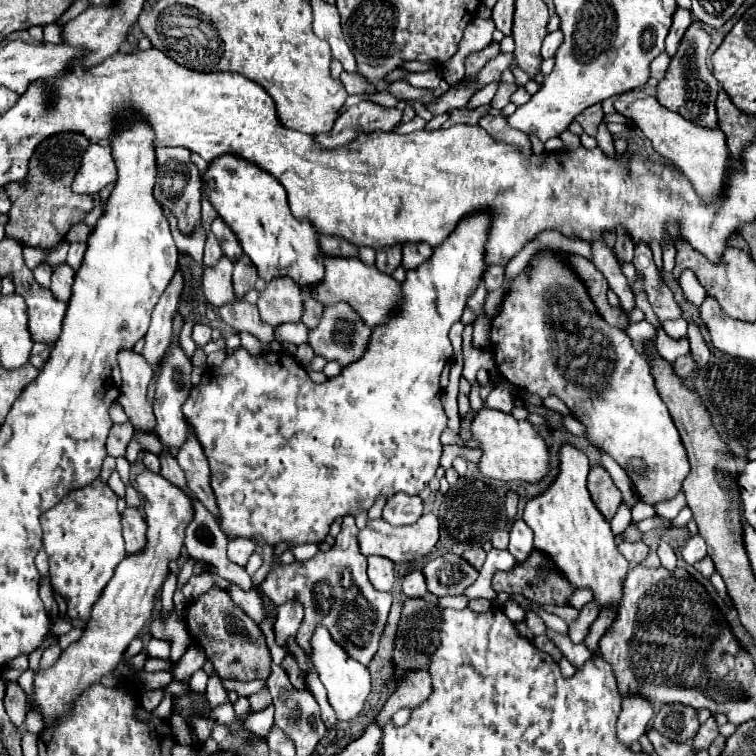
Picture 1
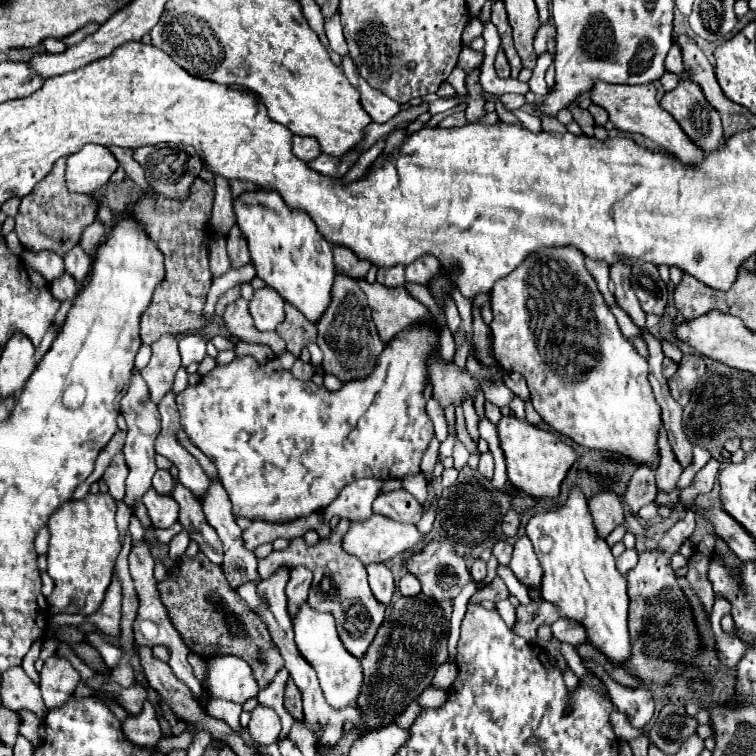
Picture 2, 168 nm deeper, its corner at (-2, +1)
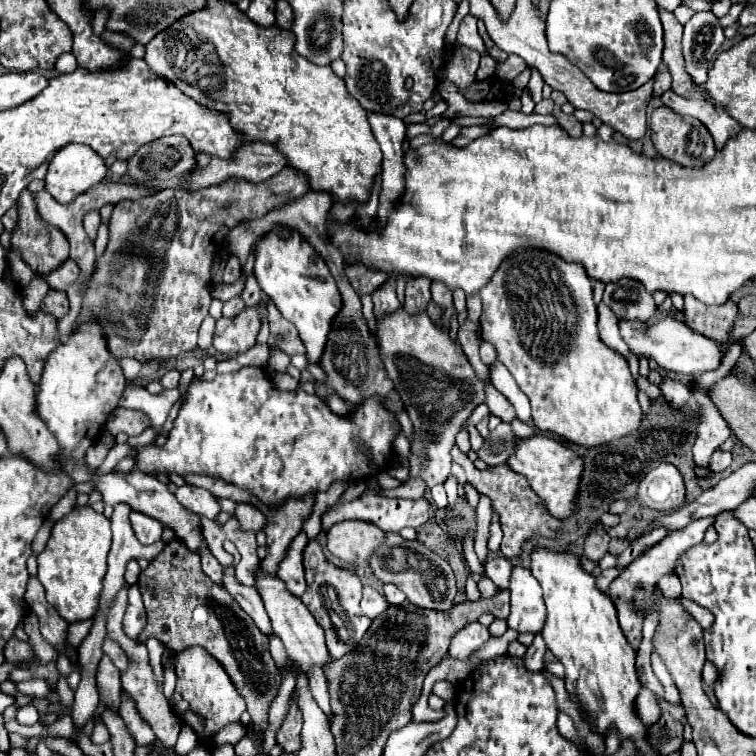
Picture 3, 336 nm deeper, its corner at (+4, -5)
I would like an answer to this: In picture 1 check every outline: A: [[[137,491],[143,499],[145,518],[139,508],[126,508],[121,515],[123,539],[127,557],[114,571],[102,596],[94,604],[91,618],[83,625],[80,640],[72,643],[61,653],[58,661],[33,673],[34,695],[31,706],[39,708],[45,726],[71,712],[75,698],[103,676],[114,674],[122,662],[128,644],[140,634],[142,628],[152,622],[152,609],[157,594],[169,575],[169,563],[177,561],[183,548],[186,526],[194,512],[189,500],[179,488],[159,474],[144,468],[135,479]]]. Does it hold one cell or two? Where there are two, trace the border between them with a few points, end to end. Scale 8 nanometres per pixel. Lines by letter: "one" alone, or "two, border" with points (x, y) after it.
A: two, border (145, 518), (146, 542), (143, 549), (127, 555)

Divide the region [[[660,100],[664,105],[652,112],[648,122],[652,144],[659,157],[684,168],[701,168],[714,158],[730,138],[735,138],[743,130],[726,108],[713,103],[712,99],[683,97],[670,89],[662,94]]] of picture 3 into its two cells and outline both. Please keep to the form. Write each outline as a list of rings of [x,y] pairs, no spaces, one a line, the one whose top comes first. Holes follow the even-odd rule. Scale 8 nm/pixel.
[[[672,89],[664,92],[660,100],[676,114],[691,116],[703,122],[713,138],[715,150],[720,150],[743,130],[742,125],[730,116],[726,108],[713,103],[712,99],[688,98],[675,94]]]
[[[667,106],[656,108],[650,117],[649,130],[652,144],[659,157],[666,158],[684,168],[701,168],[716,155],[714,141],[703,122],[691,116],[676,114]]]

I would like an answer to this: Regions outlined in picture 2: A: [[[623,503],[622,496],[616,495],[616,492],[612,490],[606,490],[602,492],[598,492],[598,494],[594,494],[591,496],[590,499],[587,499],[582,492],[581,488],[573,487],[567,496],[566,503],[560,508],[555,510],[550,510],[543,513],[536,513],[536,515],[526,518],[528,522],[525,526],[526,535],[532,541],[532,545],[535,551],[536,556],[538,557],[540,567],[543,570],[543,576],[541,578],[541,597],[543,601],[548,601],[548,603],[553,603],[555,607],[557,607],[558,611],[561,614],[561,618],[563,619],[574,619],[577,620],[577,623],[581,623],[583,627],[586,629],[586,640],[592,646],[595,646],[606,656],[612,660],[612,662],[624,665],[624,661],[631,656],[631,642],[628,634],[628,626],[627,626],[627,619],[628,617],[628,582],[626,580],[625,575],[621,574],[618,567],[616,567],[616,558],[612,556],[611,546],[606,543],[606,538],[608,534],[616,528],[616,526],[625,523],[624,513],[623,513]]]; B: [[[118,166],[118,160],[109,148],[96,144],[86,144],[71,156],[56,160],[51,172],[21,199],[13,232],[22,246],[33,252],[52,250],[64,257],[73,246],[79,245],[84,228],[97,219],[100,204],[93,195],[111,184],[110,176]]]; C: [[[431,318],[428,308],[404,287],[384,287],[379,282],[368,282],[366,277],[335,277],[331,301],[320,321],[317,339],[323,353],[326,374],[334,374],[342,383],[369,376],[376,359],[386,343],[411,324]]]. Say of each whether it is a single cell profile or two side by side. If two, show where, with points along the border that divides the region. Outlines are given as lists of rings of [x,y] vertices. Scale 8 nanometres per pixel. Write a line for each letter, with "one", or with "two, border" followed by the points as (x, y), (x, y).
A: two, border (589, 499), (587, 505), (595, 529), (605, 539)
B: two, border (67, 157), (64, 172), (66, 187), (71, 192), (92, 195)
C: two, border (356, 278), (359, 288), (365, 295), (374, 327), (379, 337), (385, 343)

